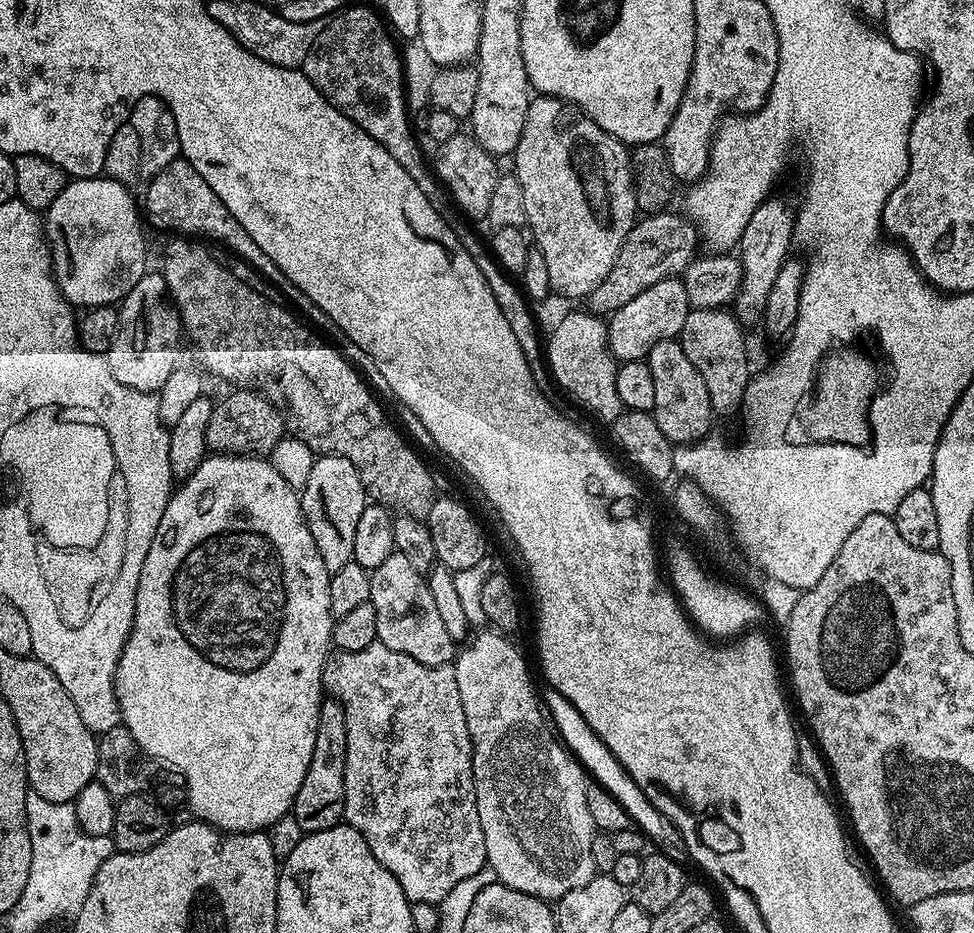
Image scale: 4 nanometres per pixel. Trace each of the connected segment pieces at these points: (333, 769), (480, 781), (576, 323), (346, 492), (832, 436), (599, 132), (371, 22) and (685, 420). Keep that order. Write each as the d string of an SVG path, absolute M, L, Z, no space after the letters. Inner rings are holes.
M331 698L321 699L318 714L318 735L314 738L314 755L310 757L310 770L306 770L306 779L298 790L298 798L294 798L291 815L298 826L306 834L333 828L344 820L344 799L346 798L346 782L344 767L346 766L346 718L339 702Z
M496 630L487 631L478 633L476 637L473 635L459 649L454 661L456 677L458 678L458 694L462 694L462 710L466 710L466 726L470 730L470 738L472 739L476 805L478 806L478 822L482 822L482 834L486 838L487 867L494 870L497 881L506 887L512 887L514 890L521 891L522 894L537 896L540 900L555 902L561 896L570 894L570 890L578 890L578 886L586 886L586 882L590 882L593 876L597 875L594 854L590 854L590 846L592 845L592 837L597 835L598 830L593 826L590 809L586 806L586 786L589 777L580 761L561 743L556 732L550 727L538 692L536 696L536 688L532 685L532 676L528 673L528 664L524 661L523 654L508 641L511 639L507 635Z
M591 310L584 312L568 312L556 324L552 337L546 340L546 367L553 381L557 380L582 407L593 412L600 420L611 422L617 420L622 411L618 390L614 386L614 378L618 361L608 350L608 326L603 315Z
M321 455L314 462L314 470L310 470L310 478L299 497L304 521L314 538L314 546L318 546L318 554L322 554L326 570L330 574L342 570L353 559L354 533L366 503L366 489L358 470L346 458Z
M836 350L825 356L814 386L808 408L808 432L813 441L839 444L860 450L872 440L872 425L868 423L868 407L878 391L876 368L868 356L860 352Z
M537 95L535 98L529 99L526 122L522 126L522 138L518 138L518 146L514 153L514 159L516 159L514 175L522 186L522 199L526 202L526 218L528 219L526 228L531 239L538 245L542 258L546 258L546 270L550 274L552 292L555 295L565 296L568 300L581 299L580 301L583 301L591 296L594 289L603 282L606 274L610 274L622 246L628 241L630 230L636 225L638 219L636 184L632 181L632 158L629 145L623 144L621 140L610 134L606 134L606 130L602 130L596 123L587 118L580 118L577 124L572 124L569 128L560 128L560 108L562 108L561 101L554 96Z
M344 8L338 14L341 20L336 20L330 28L319 33L310 46L310 54L306 54L302 70L339 112L372 136L376 116L410 112L404 101L404 68L396 53L397 41L385 21L368 8Z
M679 339L663 340L648 351L646 357L654 377L654 410L652 417L658 422L658 430L666 434L673 446L691 446L713 431L714 413L710 406L710 394L706 394L706 382L698 374L694 362L686 358Z

